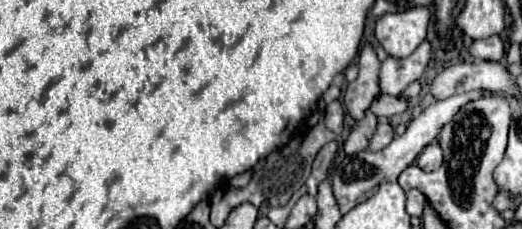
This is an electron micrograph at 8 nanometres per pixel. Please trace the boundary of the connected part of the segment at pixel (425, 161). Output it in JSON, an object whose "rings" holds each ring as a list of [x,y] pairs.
{"rings":[[[434,141],[432,145],[428,145],[422,153],[420,153],[420,157],[418,157],[418,167],[420,169],[424,169],[424,171],[434,171],[434,169],[438,169],[440,165],[442,165],[442,149],[440,149],[440,145]]]}

